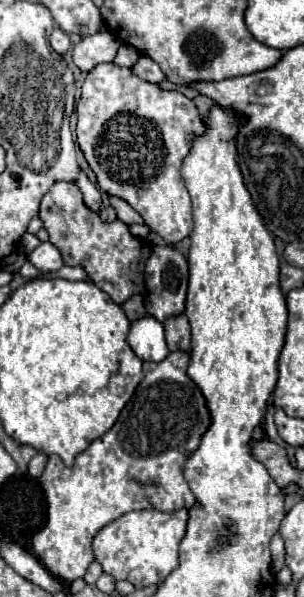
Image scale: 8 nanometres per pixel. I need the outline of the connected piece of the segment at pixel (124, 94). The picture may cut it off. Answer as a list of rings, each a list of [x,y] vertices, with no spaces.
[[[102,64],[88,72],[80,100],[76,104],[78,114],[78,146],[86,156],[92,172],[98,178],[98,186],[122,200],[126,200],[168,244],[176,244],[192,232],[192,202],[184,186],[180,166],[184,156],[190,152],[190,142],[194,136],[204,134],[204,122],[190,98],[176,90],[162,90],[158,84],[140,80],[130,68],[120,68],[116,64]]]

